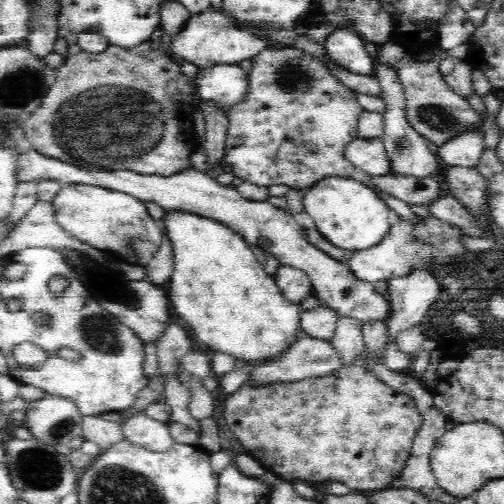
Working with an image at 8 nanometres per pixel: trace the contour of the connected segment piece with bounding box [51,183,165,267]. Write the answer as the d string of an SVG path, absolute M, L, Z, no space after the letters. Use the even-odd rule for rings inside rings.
M62 183L51 203L58 224L82 242L105 250L122 252L124 244L132 244L136 265L145 266L159 250L164 233L163 220L150 217L144 202L126 192L100 188L92 184Z

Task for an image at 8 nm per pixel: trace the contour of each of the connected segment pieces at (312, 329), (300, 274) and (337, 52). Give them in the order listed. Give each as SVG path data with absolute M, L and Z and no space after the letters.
M322 305L316 309L301 312L302 334L312 338L329 340L335 333L339 316L330 308Z
M282 265L273 279L284 298L291 303L299 304L304 298L313 294L310 277L299 268Z
M336 29L324 40L330 61L352 73L372 75L376 60L365 50L366 40L350 29Z

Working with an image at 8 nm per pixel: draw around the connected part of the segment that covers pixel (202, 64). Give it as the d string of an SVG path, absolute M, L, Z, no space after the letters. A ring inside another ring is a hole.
M208 10L192 15L186 26L176 34L172 34L170 52L176 59L196 64L200 68L208 68L212 64L239 64L244 60L252 60L267 48L264 38L260 38L254 30L237 24L232 18L220 11Z

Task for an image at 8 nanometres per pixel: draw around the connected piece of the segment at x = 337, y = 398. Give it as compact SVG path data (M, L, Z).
M363 365L340 367L326 376L305 377L304 380L273 381L272 385L258 385L255 388L242 386L238 392L226 400L224 420L232 434L242 442L242 446L246 449L245 455L258 460L266 472L278 475L281 479L286 479L289 482L303 481L312 485L327 480L343 482L357 492L386 489L390 483L399 478L399 474L406 467L410 457L412 442L424 424L423 416L410 396L396 392L394 388L384 384L384 381L375 375L375 370L366 369Z

